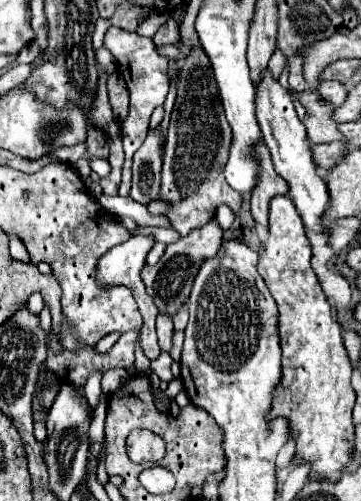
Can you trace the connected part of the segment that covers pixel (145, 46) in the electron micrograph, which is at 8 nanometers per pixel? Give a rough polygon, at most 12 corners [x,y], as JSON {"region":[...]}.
{"region":[[107,29],[105,47],[131,95],[121,123],[125,163],[132,185],[133,155],[151,113],[169,91],[169,59],[151,39]]}

